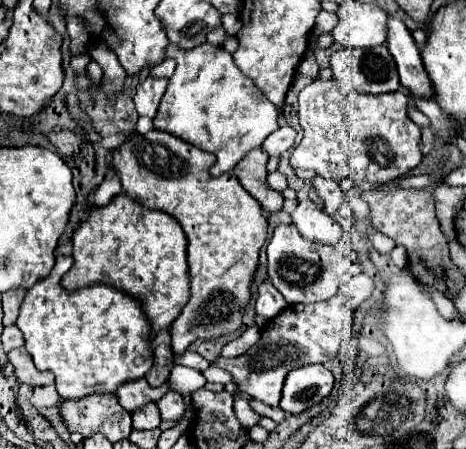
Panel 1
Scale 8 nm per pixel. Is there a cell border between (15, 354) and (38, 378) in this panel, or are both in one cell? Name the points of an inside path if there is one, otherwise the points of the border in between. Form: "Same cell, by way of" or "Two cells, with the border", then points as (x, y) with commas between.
Same cell, by way of (26, 365)

